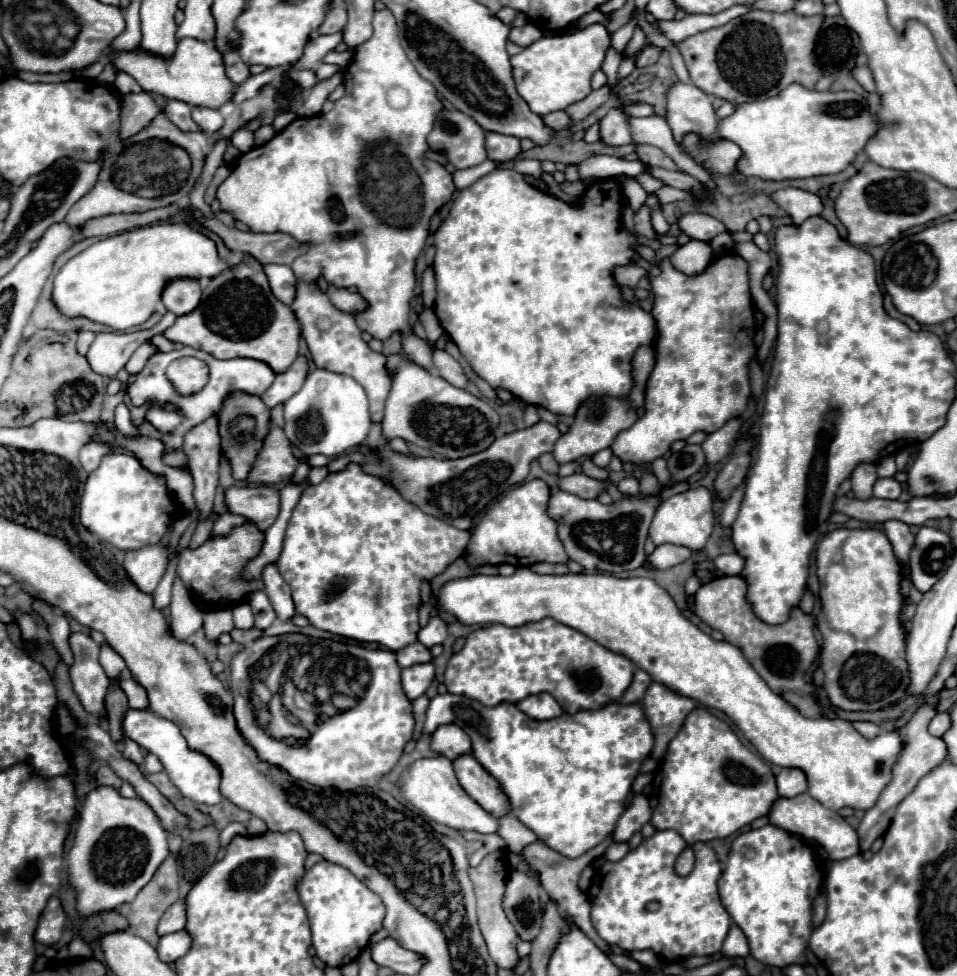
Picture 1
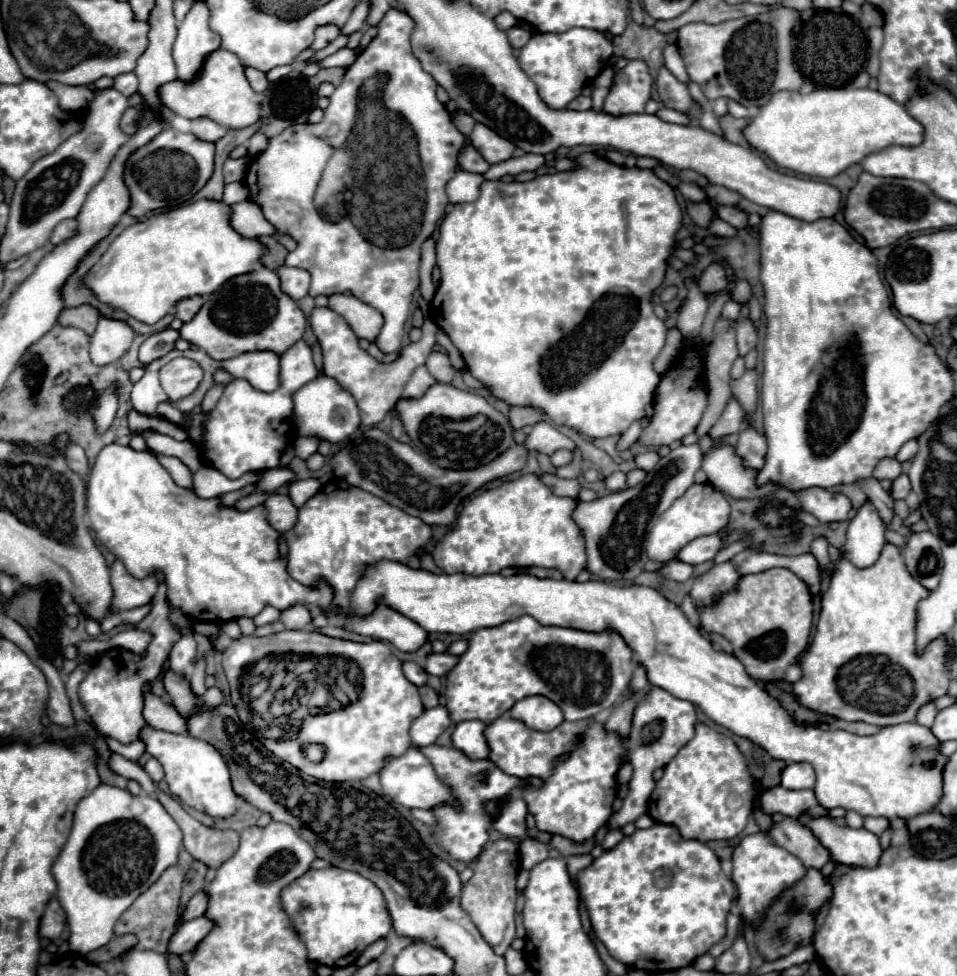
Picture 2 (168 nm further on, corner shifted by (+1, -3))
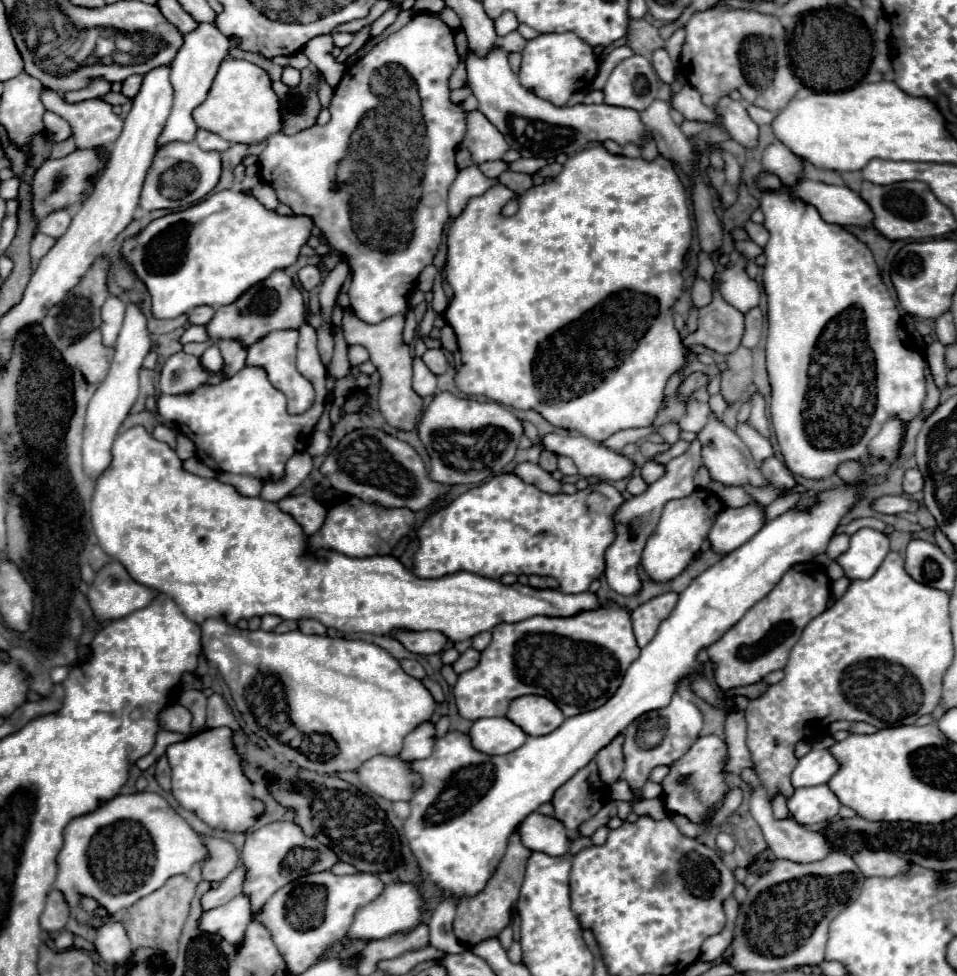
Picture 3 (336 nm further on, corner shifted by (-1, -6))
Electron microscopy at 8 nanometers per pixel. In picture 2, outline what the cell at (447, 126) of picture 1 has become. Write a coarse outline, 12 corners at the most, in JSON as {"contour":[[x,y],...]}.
{"contour":[[464,145],[458,165],[470,173],[484,173],[490,165],[472,147]]}

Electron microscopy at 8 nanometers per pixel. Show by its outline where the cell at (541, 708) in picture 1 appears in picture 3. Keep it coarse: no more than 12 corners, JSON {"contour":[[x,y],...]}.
{"contour":[[542,696],[514,698],[506,716],[528,736],[550,734],[564,722]]}

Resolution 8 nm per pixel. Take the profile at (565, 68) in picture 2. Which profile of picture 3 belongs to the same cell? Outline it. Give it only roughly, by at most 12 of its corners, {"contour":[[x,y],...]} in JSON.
{"contour":[[540,34],[522,50],[520,84],[564,106],[598,72],[576,34]]}

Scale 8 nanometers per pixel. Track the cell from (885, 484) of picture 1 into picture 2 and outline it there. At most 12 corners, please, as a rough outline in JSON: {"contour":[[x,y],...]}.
{"contour":[[900,475],[892,481],[892,499],[904,499],[910,493],[910,479]]}

